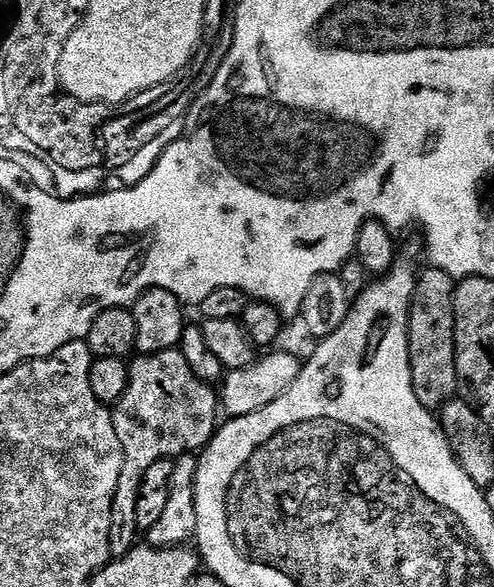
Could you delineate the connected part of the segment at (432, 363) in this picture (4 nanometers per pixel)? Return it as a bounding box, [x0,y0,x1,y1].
[409,267,458,411]

